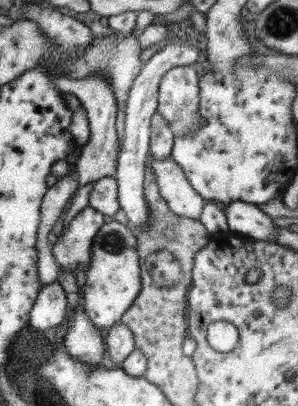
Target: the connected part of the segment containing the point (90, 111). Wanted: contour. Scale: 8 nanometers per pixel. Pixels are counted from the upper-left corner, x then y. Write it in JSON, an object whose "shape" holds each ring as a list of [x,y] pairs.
{"shape":[[[90,74],[86,78],[71,81],[65,81],[59,76],[53,79],[53,84],[58,91],[74,95],[87,115],[90,135],[88,141],[80,147],[80,155],[76,158],[77,187],[82,187],[88,182],[95,182],[97,179],[106,176],[113,177],[113,173],[116,171],[119,149],[116,146],[116,130],[114,130],[117,103],[115,102],[111,83],[100,74]]]}

